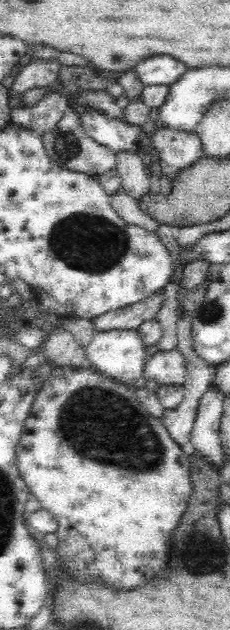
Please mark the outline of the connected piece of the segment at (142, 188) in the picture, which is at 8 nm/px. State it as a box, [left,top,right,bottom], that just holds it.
[117,153,151,200]

